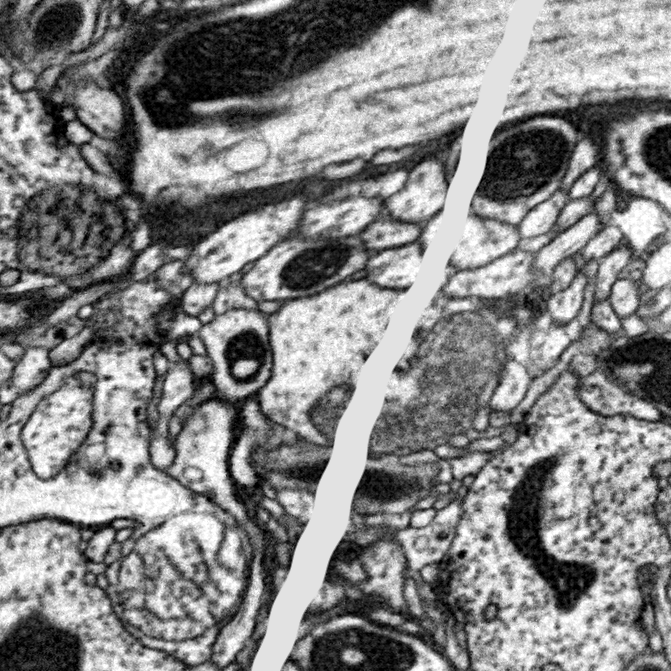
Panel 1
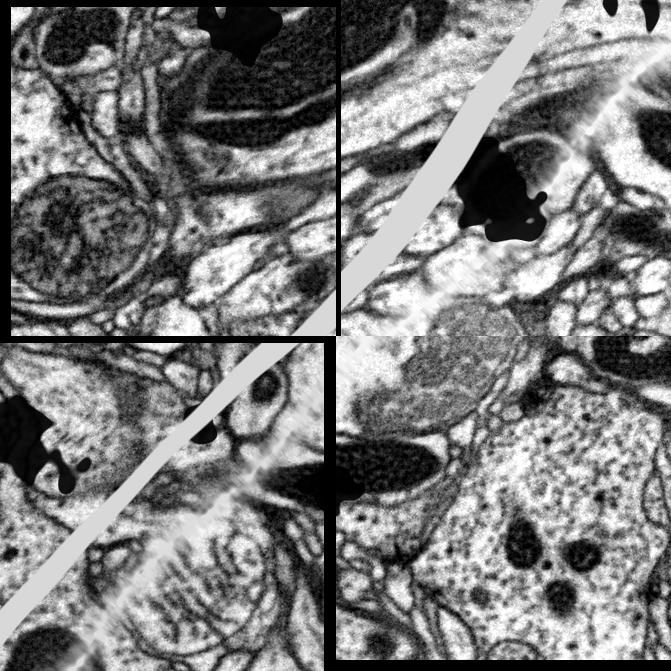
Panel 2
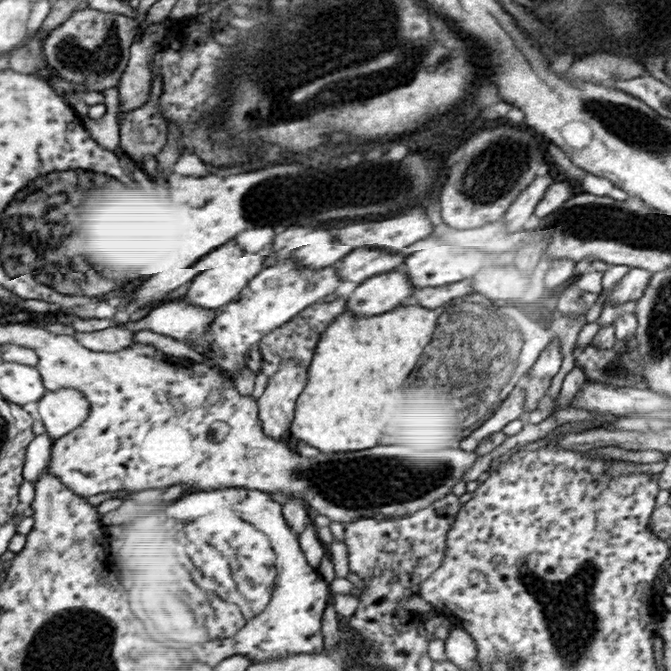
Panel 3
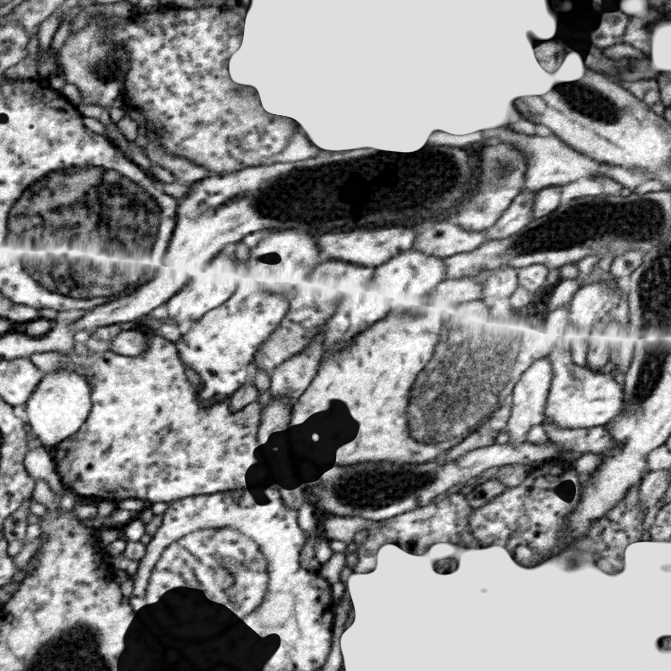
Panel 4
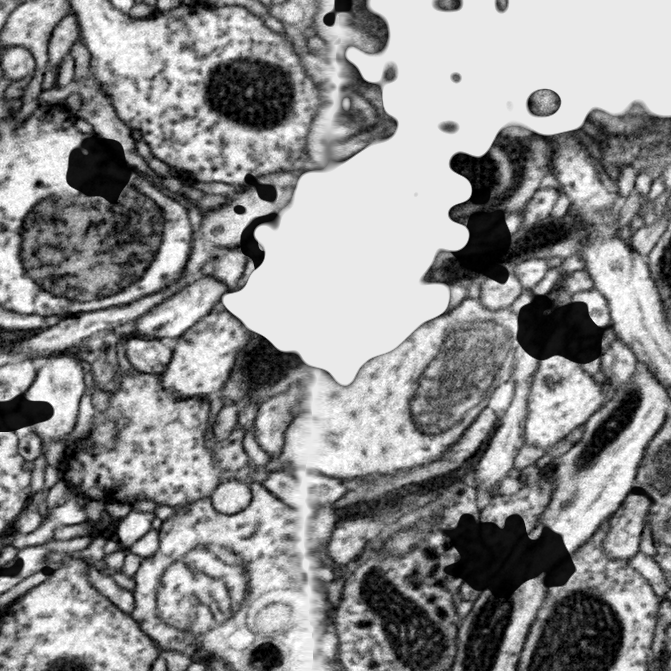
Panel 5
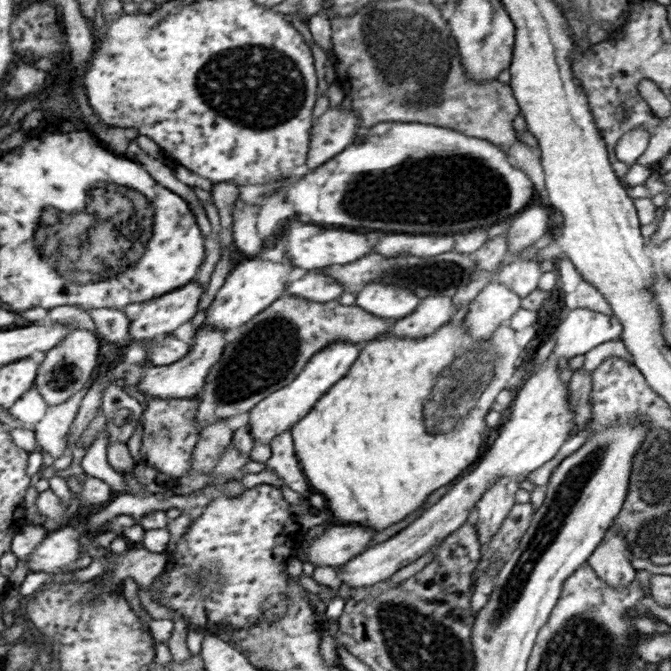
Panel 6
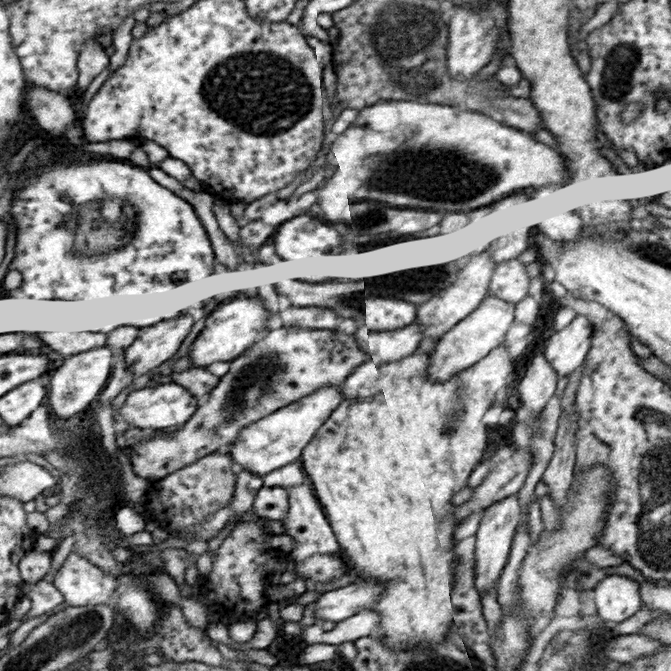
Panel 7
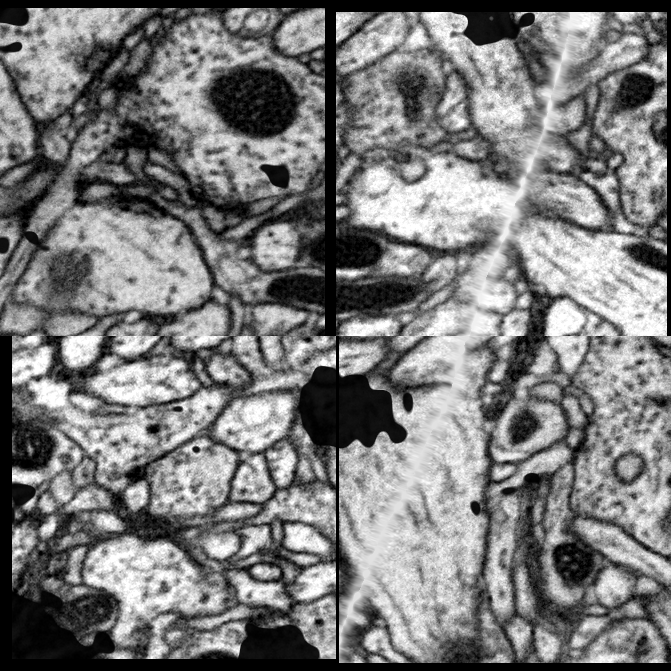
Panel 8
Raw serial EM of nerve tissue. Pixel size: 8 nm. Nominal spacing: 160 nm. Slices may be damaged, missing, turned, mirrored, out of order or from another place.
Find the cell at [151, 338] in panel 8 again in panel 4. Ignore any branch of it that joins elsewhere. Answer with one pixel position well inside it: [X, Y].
[211, 290]

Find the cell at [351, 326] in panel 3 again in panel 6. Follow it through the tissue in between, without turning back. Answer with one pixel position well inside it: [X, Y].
[364, 447]

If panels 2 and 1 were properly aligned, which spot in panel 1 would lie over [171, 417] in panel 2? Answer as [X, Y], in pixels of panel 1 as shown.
[172, 402]

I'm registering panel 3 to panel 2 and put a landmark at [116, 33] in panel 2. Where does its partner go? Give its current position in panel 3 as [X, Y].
[109, 31]

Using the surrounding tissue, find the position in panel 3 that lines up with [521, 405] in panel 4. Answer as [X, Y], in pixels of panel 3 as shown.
[526, 402]

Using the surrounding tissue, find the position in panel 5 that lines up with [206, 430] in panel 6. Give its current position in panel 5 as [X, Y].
[206, 437]

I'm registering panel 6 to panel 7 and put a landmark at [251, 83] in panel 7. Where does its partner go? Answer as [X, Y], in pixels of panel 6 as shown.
[250, 77]

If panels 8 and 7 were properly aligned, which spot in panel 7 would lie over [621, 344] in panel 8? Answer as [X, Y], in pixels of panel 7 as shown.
[616, 359]

